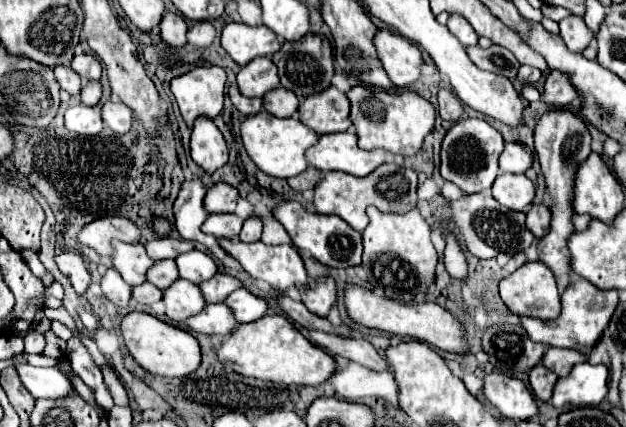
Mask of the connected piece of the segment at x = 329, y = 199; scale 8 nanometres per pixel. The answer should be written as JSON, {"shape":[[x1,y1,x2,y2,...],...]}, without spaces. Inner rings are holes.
{"shape":[[385,163,381,167,377,167,373,173,365,175,365,177,355,177,355,175,347,175,343,171,329,171,315,187,315,197,313,197,313,205,317,213,327,213,327,215,337,215,343,221,347,221,355,231,363,231,367,227,367,213,365,209,369,205,375,205,379,211,383,213,407,213,415,207,417,203,417,173,407,169,407,167,397,167,395,163]]}

